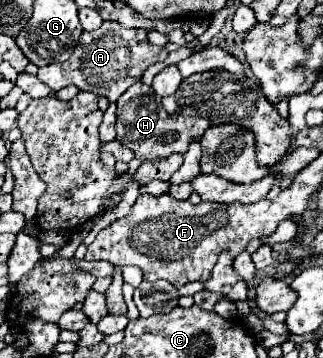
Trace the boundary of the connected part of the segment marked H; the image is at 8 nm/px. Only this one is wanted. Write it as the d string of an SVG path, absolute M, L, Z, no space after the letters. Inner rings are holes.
M136 82L134 86L130 86L130 90L116 104L118 104L118 110L116 110L118 140L124 146L130 146L136 158L142 158L142 160L166 158L170 154L186 154L188 146L194 140L202 138L202 134L210 126L210 120L202 116L182 116L180 112L168 114L160 104L158 94L154 94L152 88L142 82Z

